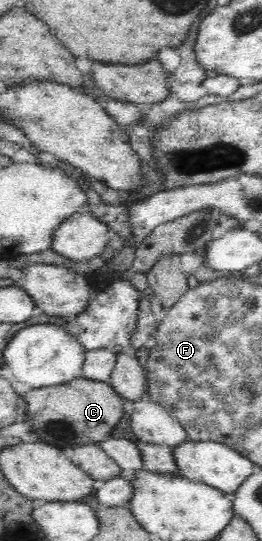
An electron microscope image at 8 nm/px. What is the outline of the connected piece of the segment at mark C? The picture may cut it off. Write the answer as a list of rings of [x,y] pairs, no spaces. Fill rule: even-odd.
[[[84,377],[47,388],[34,388],[23,397],[37,441],[54,444],[62,450],[90,442],[99,443],[109,437],[108,433],[125,415],[125,403],[128,401],[109,383]]]

